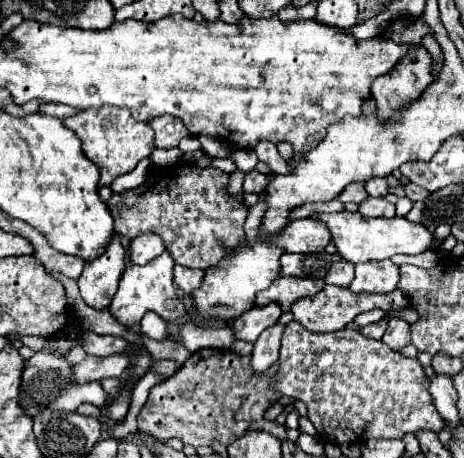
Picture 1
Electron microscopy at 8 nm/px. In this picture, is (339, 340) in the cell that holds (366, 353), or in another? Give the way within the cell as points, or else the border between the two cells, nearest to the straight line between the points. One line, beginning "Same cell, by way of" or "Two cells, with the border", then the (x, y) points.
Same cell, by way of (353, 346)

